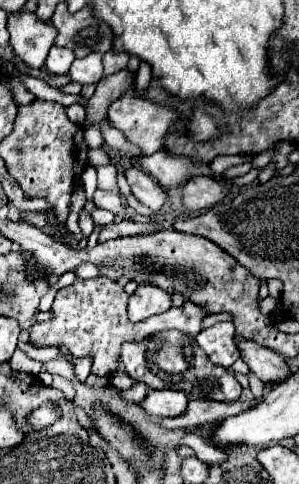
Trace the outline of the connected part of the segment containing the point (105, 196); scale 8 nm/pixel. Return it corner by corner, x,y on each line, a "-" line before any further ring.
97,190
95,192
95,206
99,208
105,208
105,210
111,210
113,214
121,216
123,220
127,222
133,222
133,216
127,214
127,210
123,208
123,200
119,198
119,194
113,194
113,192
103,192
103,190

